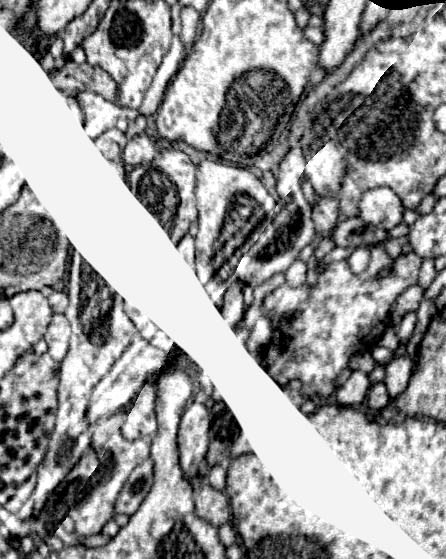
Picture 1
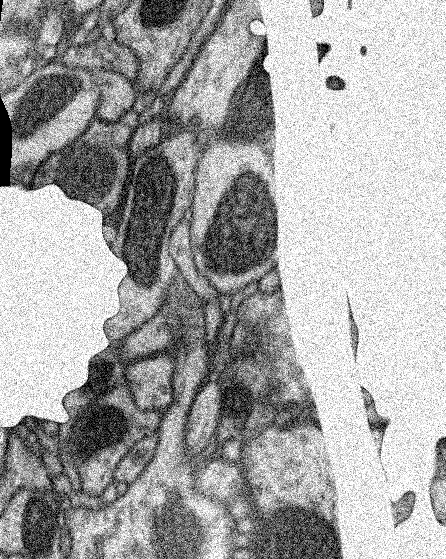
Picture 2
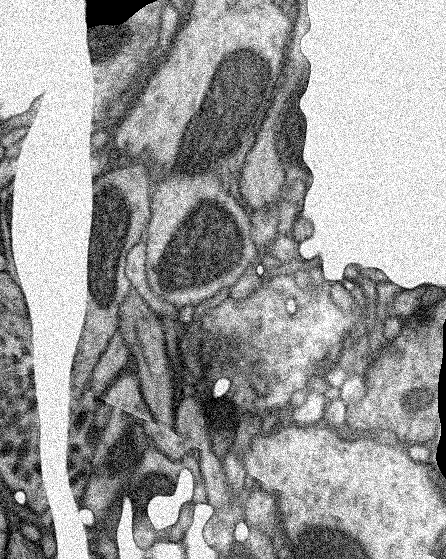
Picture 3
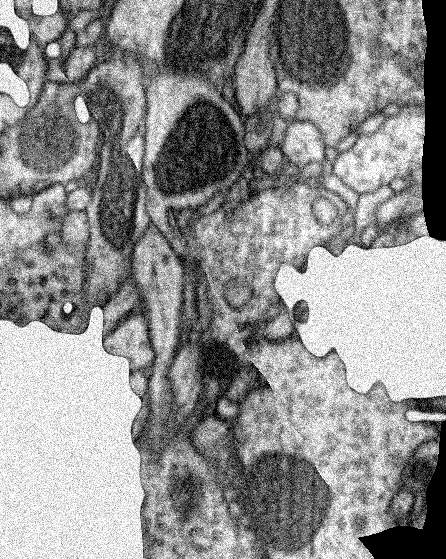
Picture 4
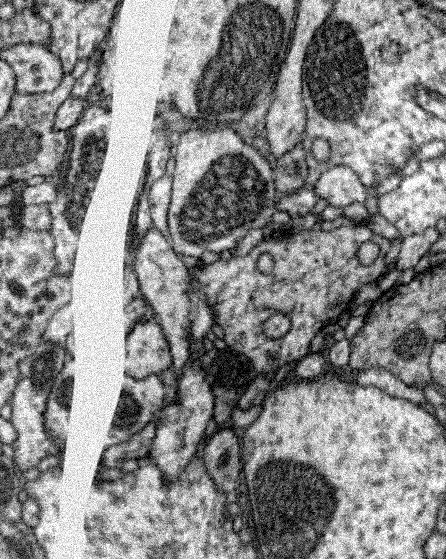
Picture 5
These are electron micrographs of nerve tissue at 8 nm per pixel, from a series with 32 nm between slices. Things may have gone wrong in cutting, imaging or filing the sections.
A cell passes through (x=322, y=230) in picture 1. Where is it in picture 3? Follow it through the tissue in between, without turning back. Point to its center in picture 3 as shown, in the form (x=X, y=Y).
(x=265, y=220)

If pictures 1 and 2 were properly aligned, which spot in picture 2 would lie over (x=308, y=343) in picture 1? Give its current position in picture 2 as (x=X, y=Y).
(x=282, y=349)

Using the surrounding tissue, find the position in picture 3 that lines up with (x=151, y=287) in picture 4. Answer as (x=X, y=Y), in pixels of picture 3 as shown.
(x=135, y=343)

